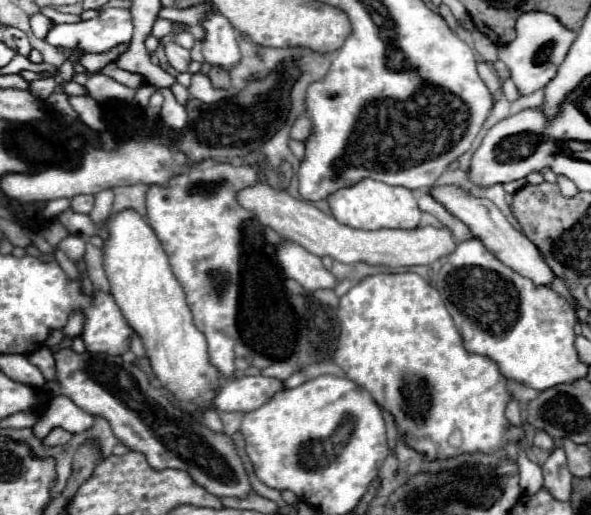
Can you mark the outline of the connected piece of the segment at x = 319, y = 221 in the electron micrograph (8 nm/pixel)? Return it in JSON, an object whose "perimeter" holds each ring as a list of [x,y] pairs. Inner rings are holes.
{"perimeter":[[[257,180],[255,184],[243,188],[237,192],[237,202],[253,214],[253,218],[267,228],[273,228],[279,236],[293,240],[307,248],[315,256],[329,256],[333,260],[355,264],[355,262],[367,262],[371,266],[417,266],[417,264],[433,264],[439,258],[449,256],[457,242],[453,238],[453,232],[447,226],[435,228],[413,228],[413,230],[401,230],[401,228],[381,228],[381,230],[355,230],[345,224],[339,224],[331,214],[321,212],[315,204],[297,200],[289,196],[285,190],[277,190],[269,186],[263,180]]]}

